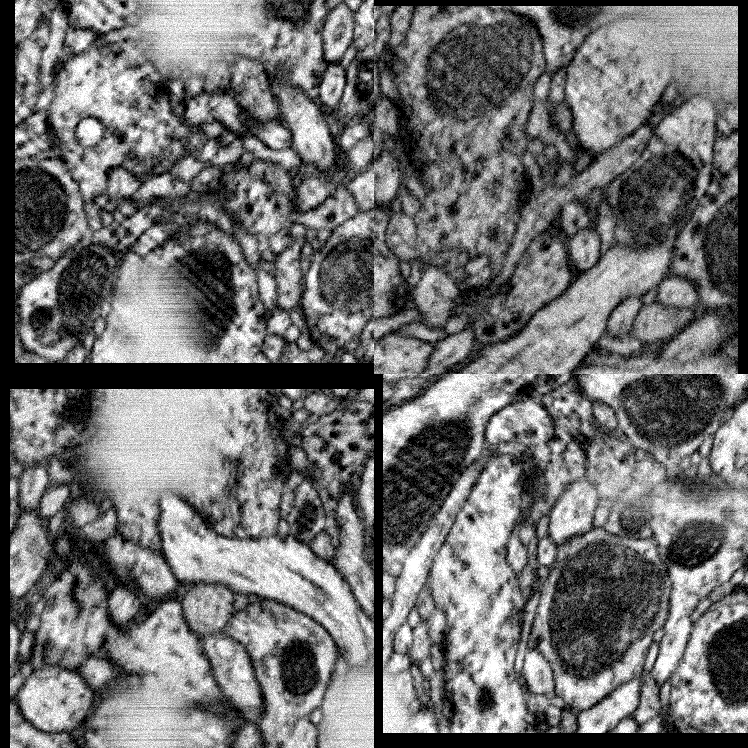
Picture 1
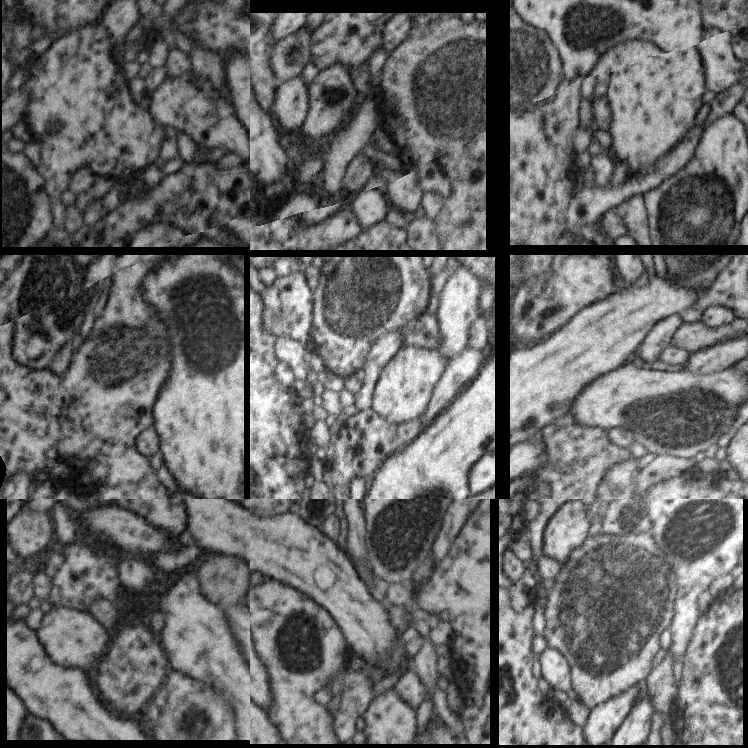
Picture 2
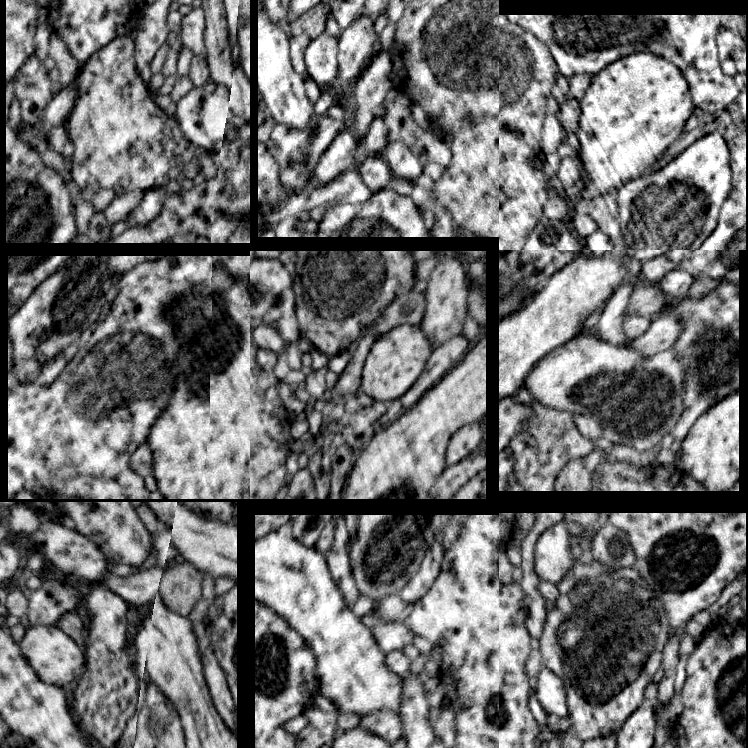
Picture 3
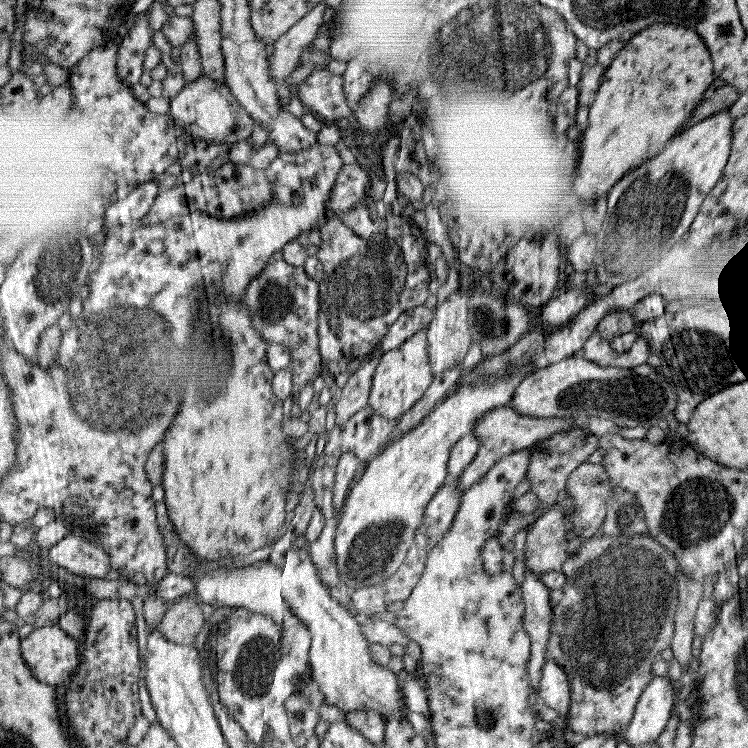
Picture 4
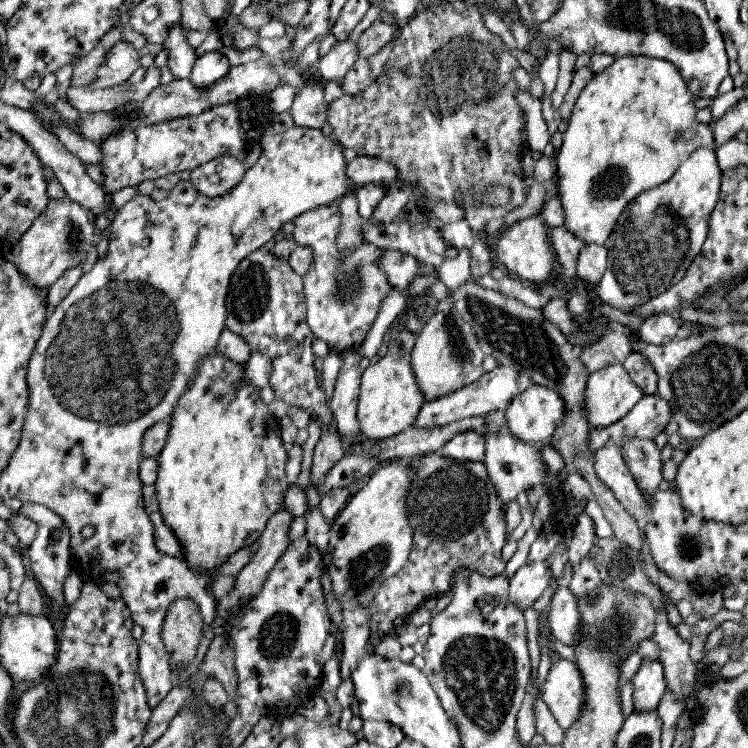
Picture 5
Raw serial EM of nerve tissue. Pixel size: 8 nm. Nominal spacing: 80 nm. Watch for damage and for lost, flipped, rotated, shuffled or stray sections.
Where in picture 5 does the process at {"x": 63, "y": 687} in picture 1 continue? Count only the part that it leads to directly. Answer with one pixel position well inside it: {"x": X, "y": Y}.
{"x": 28, "y": 646}

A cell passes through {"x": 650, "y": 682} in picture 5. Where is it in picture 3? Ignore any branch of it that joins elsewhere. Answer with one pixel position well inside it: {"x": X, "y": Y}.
{"x": 634, "y": 743}

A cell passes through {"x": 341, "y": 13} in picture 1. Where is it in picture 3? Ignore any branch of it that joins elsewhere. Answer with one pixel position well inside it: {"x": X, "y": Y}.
{"x": 312, "y": 23}

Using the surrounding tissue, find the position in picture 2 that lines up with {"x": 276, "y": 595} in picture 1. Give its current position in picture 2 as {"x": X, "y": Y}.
{"x": 282, "y": 573}

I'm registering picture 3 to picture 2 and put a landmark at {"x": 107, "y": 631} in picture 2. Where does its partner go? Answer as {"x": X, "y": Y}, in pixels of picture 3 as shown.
{"x": 88, "y": 653}

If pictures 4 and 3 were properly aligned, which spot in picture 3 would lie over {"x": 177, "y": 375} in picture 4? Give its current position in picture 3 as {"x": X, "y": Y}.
{"x": 174, "y": 384}

